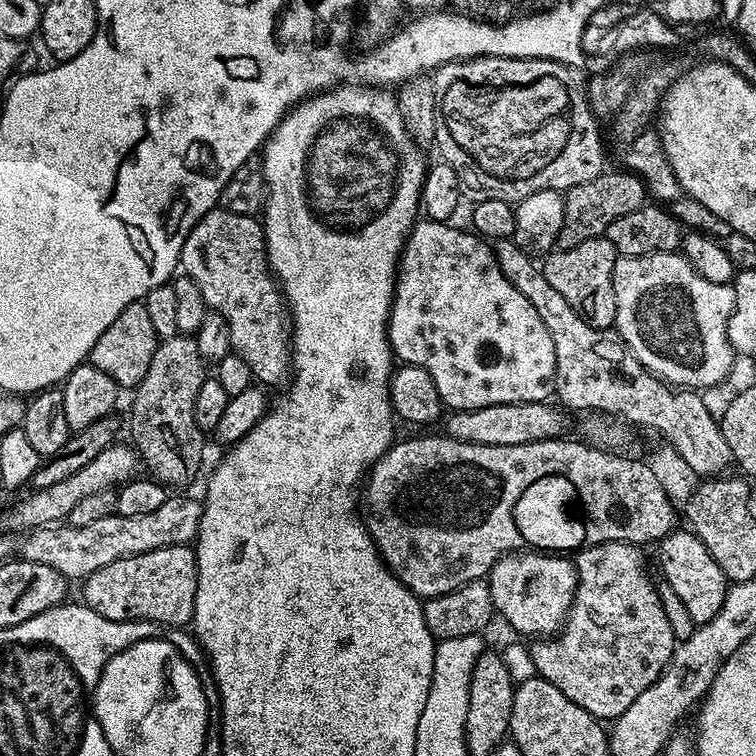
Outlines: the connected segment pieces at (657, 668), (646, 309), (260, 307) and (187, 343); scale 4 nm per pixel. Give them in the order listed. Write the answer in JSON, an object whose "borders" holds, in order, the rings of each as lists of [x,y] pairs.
{"borders":[[[[622,542],[589,544],[579,549],[574,556],[578,581],[576,597],[572,599],[562,631],[555,638],[537,639],[530,648],[536,675],[558,686],[570,702],[582,706],[582,710],[601,722],[615,721],[646,686],[660,677],[678,643],[670,630],[670,622],[666,622],[666,610],[662,610],[656,584],[648,577],[640,552],[643,551],[637,545]]],[[[679,251],[619,257],[612,282],[616,303],[615,331],[646,370],[667,384],[693,390],[712,388],[731,374],[734,353],[728,340],[728,319],[736,305],[736,290],[731,283],[707,281]]],[[[219,206],[213,208],[190,230],[180,251],[179,267],[183,275],[190,277],[198,286],[209,309],[226,318],[226,326],[230,326],[230,346],[233,353],[250,366],[253,381],[269,389],[287,389],[294,375],[290,351],[290,320],[286,315],[282,289],[272,269],[268,267],[268,250],[264,246],[261,221],[255,215],[234,214]]],[[[173,334],[157,343],[156,353],[150,362],[150,370],[146,370],[146,378],[142,378],[142,382],[137,385],[134,392],[136,396],[130,412],[130,434],[133,440],[131,443],[143,467],[145,464],[148,468],[147,473],[166,488],[180,486],[190,478],[182,459],[183,452],[176,448],[174,441],[182,433],[188,432],[188,428],[182,426],[182,422],[192,422],[194,419],[194,402],[198,388],[202,386],[206,377],[204,368],[206,369],[206,364],[200,359],[195,339],[188,334]]]]}

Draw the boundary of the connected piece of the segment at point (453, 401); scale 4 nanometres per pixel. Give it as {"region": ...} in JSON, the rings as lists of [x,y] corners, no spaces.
{"region":[[[421,219],[419,223],[413,227],[408,234],[408,241],[404,244],[404,250],[400,253],[400,262],[396,270],[396,293],[392,296],[392,312],[388,315],[388,341],[392,347],[393,357],[401,365],[413,364],[422,370],[426,370],[426,374],[430,374],[430,378],[434,378],[434,386],[438,386],[438,394],[440,395],[441,405],[447,406],[449,409],[459,410],[461,412],[469,412],[475,408],[482,406],[498,406],[506,402],[544,402],[553,395],[554,381],[556,378],[556,359],[554,358],[554,338],[550,338],[550,330],[546,330],[546,322],[542,322],[542,318],[538,318],[538,310],[534,310],[534,306],[530,306],[530,302],[526,302],[526,298],[522,298],[522,294],[518,290],[514,290],[514,286],[506,278],[506,274],[502,274],[502,270],[496,261],[496,253],[481,237],[473,234],[471,231],[463,232],[460,228],[451,228],[453,225],[448,222],[439,220]]]}

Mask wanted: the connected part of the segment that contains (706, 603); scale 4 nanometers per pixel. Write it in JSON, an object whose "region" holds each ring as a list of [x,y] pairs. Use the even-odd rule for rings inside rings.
{"region":[[[673,530],[659,541],[660,568],[664,571],[663,583],[674,586],[674,594],[686,605],[690,618],[699,626],[710,622],[718,610],[722,610],[722,602],[726,598],[730,581],[724,576],[721,566],[711,556],[707,546],[691,530]]]}

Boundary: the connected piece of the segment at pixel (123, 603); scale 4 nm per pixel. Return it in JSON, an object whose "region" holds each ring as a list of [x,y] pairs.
{"region":[[[179,544],[102,566],[102,570],[90,574],[83,581],[82,600],[89,608],[102,614],[102,618],[148,620],[157,626],[188,626],[192,623],[197,586],[196,553],[189,545]]]}

